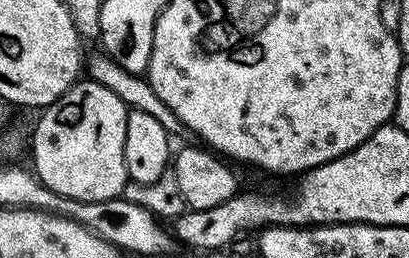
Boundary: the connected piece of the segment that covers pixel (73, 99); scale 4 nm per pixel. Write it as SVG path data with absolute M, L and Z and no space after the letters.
M90 78L78 79L76 84L70 86L66 92L59 97L54 104L49 105L40 113L41 116L37 120L37 125L33 128L33 144L31 140L31 152L33 148L33 164L31 163L32 171L35 173L38 180L45 184L51 190L55 190L55 194L63 194L72 200L116 200L122 195L124 186L127 183L127 173L125 170L125 159L123 158L123 142L127 138L127 118L129 117L130 109L126 107L124 101L112 93L107 86L100 85L99 82Z

